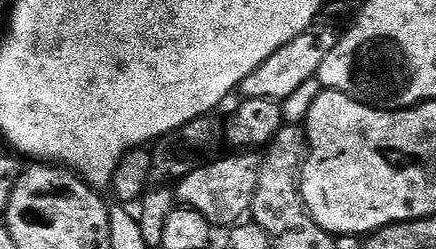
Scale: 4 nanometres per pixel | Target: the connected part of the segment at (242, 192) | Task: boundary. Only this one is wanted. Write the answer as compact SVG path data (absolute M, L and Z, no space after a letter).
M237 152L232 156L234 158L221 158L210 166L202 164L186 174L176 183L176 201L182 207L199 212L211 224L217 224L217 222L233 224L244 219L255 188L253 184L257 180L255 174L257 162L252 158L254 155L249 152Z

